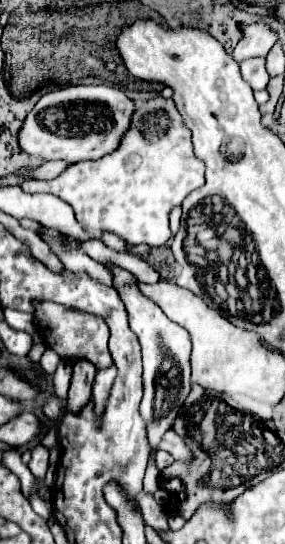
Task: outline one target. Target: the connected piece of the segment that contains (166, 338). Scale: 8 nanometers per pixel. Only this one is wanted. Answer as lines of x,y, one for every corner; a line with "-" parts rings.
106,265
106,269
112,273
112,281
116,291
120,293
120,299
126,305
128,317
130,317
130,329
136,333
140,345
142,345
142,361
144,361
144,397
140,403
140,415
146,423
148,443
150,443
150,455
158,451
158,443
162,441
162,435
172,429
176,417
180,415
186,397
190,395
190,337
188,331
170,321
164,311
146,297
138,287
138,277
130,271
118,267
118,265

